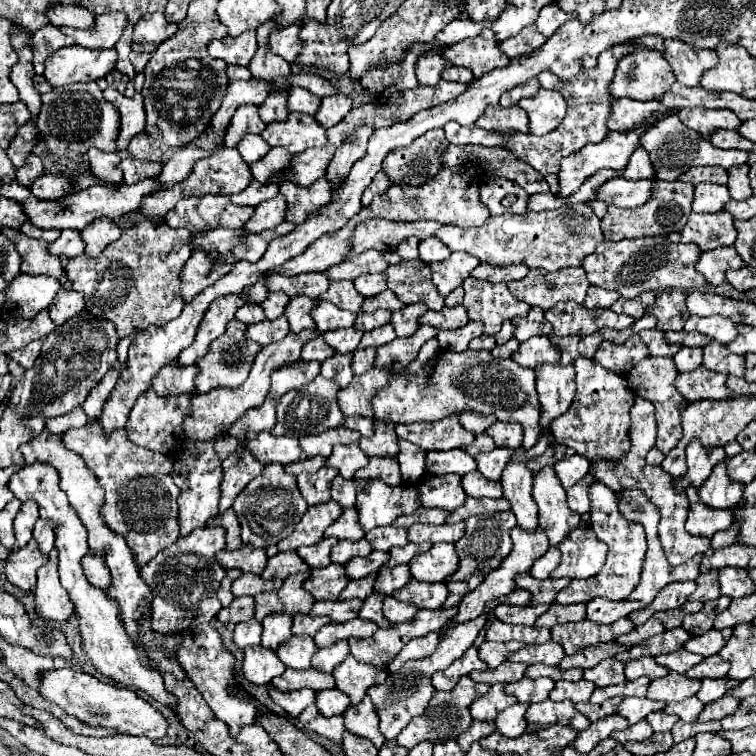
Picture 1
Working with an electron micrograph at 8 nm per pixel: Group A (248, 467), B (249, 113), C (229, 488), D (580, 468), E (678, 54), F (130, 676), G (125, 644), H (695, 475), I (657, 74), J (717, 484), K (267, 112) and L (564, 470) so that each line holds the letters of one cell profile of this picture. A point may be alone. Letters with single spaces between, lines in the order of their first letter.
A C
B
D L
E
F G
H
I
J
K

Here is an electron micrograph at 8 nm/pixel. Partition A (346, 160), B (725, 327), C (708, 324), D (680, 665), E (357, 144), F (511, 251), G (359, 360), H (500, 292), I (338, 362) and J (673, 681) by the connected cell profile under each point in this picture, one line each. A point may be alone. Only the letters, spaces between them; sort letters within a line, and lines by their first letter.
A E
B C
D
F
G
H
I
J

